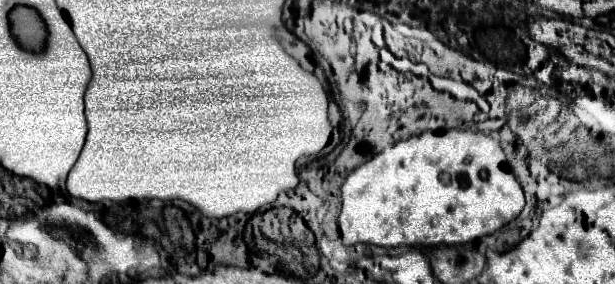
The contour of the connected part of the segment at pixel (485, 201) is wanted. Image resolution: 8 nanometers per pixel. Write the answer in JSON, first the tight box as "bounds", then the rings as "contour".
{"bounds":[339,128,525,246],"contour":[[[457,128],[441,132],[441,134],[427,130],[427,132],[421,132],[419,136],[411,136],[411,138],[401,140],[393,146],[387,146],[383,152],[375,154],[371,160],[357,166],[347,176],[347,180],[341,186],[341,198],[343,198],[343,206],[341,206],[341,216],[339,216],[339,230],[341,230],[341,238],[343,238],[345,246],[353,246],[353,244],[375,244],[375,246],[403,246],[403,244],[405,246],[435,246],[435,244],[455,246],[455,244],[465,244],[465,242],[471,242],[471,240],[477,240],[481,236],[497,232],[499,228],[509,224],[513,218],[517,218],[525,206],[525,196],[523,196],[521,184],[517,182],[517,178],[509,170],[505,152],[499,146],[499,142],[483,132],[457,130]]]}

